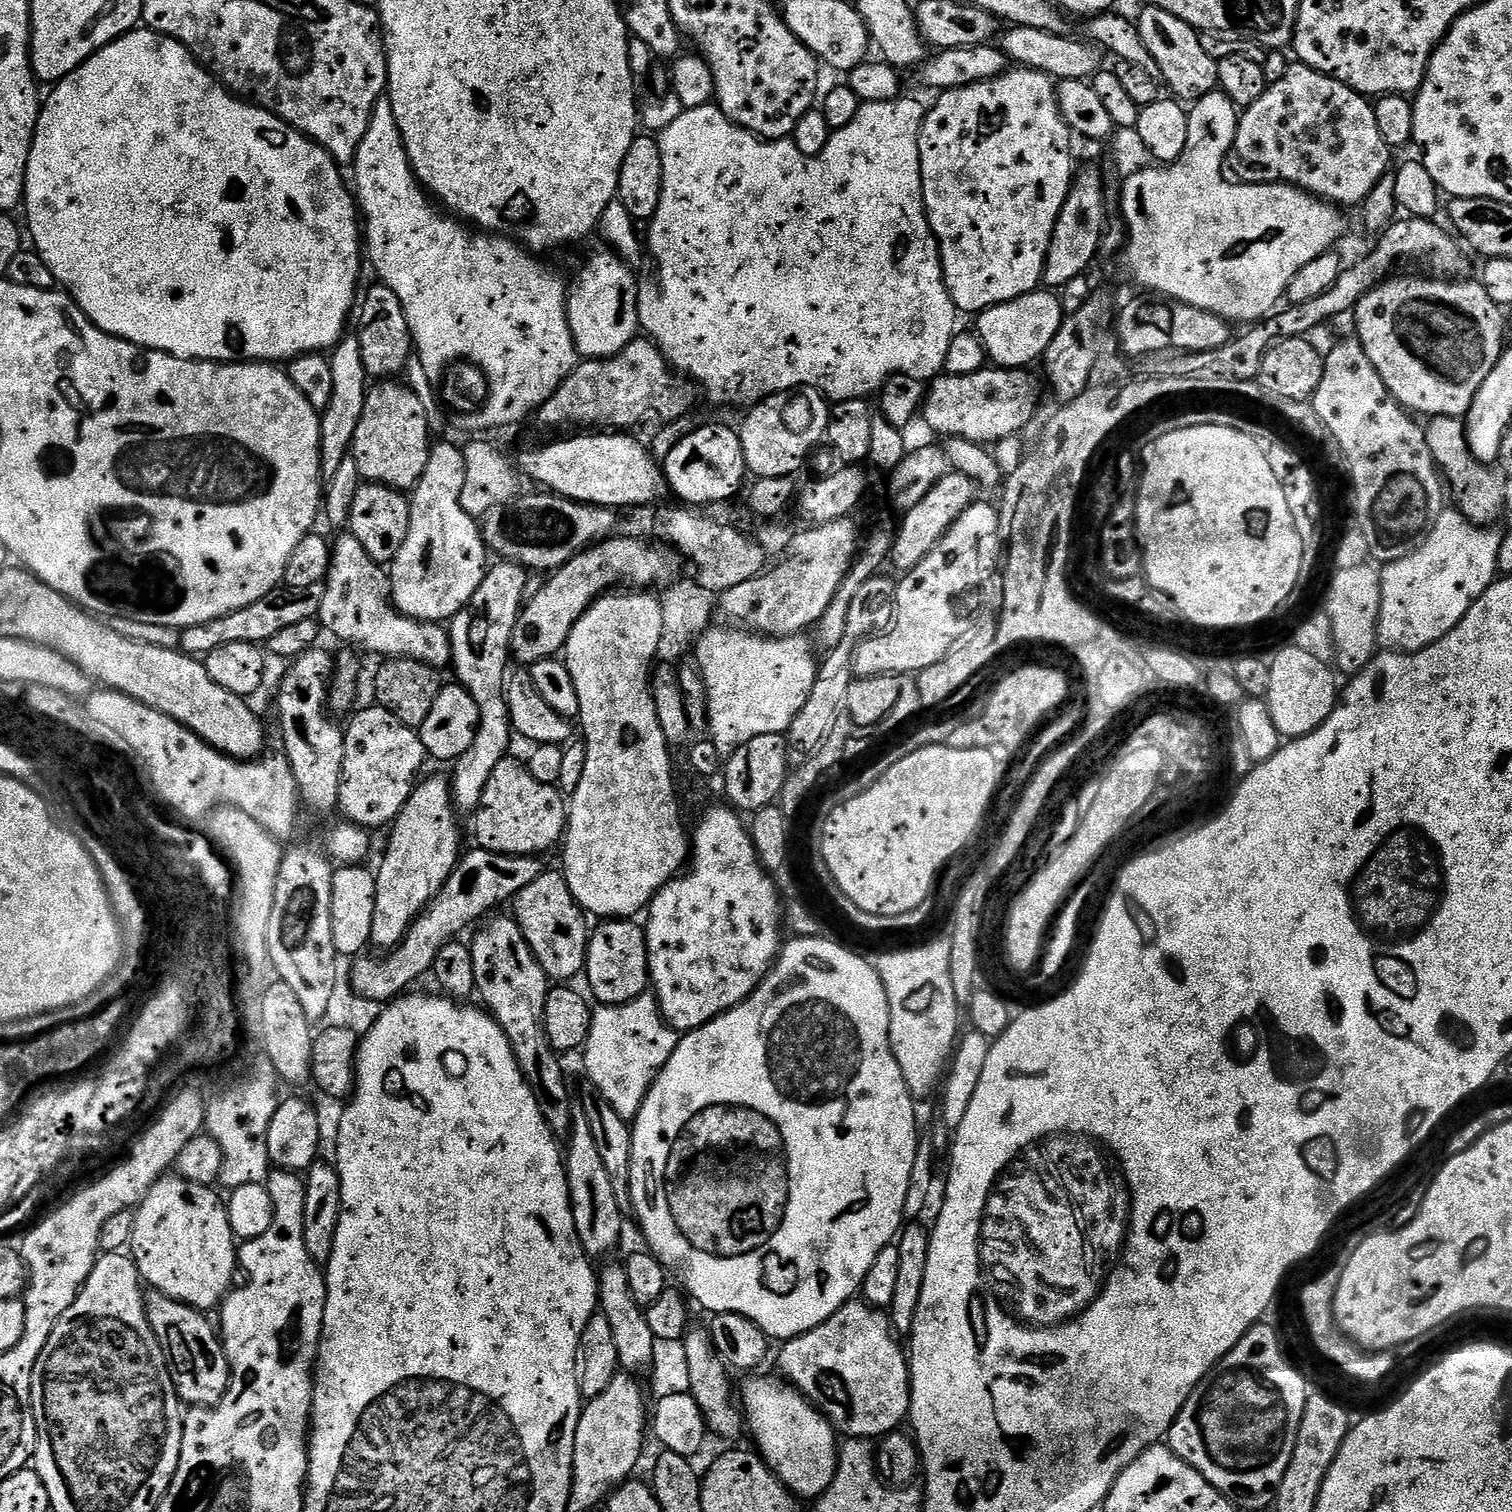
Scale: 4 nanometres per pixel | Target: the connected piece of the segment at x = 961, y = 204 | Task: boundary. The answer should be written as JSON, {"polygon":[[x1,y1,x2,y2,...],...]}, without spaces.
{"polygon":[[1017,67,1015,70,1002,73,1001,76,995,76,992,80,942,92,935,98,936,105,927,109,924,125,920,131,920,169,922,170,924,209,928,212,932,233,935,234,936,242,940,245,940,265,944,271,944,284,948,288,952,303,961,313,979,314,985,308,993,308,995,304,1005,304,1014,298,1024,296,1027,292,1037,291,1041,287,1044,263,1054,234,1054,226,1058,222,1060,211,1066,202,1074,179,1074,167,1072,168,1074,149,1071,146,1074,133,1060,112,1056,84,1052,77,1047,76,1045,72,1035,72,1033,68]]}

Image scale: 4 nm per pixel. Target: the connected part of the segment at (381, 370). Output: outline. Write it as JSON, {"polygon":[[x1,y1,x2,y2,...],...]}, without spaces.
{"polygon":[[379,282,373,284,373,288,365,296,363,293,362,303,358,308,358,316,360,312,358,335,360,337,360,349,362,350,362,362,369,377,396,378,399,377,399,372,407,366,408,359,413,359,414,345,412,342,412,331,406,322,406,314,402,310,402,302,398,302,398,294,394,294,394,290,390,290,385,284]]}

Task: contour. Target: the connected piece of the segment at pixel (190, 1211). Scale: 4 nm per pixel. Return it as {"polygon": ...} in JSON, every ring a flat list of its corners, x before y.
{"polygon":[[166,1174,144,1195,135,1213,130,1255,136,1261,141,1281,149,1289,180,1300,194,1309,219,1309,238,1273,238,1240,232,1233,225,1201,220,1201,216,1190,185,1180,179,1174]]}

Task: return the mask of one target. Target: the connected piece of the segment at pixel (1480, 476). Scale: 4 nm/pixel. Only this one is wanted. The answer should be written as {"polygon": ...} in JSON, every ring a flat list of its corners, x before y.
{"polygon":[[1448,415,1431,417,1423,427,1427,446,1435,458,1447,485,1458,502,1457,509,1481,526,1496,522,1496,518,1504,512,1505,490,1503,479,1486,464,1478,463,1472,456,1468,437,1465,434,1463,419]]}

